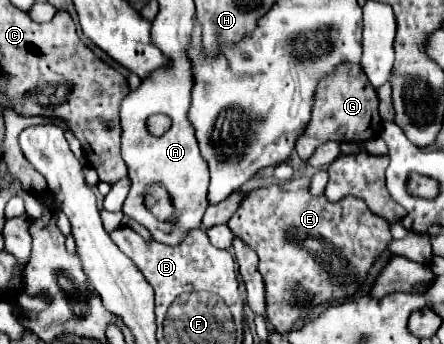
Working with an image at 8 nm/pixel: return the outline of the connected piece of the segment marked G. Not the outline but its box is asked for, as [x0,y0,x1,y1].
[296,62,382,160]

